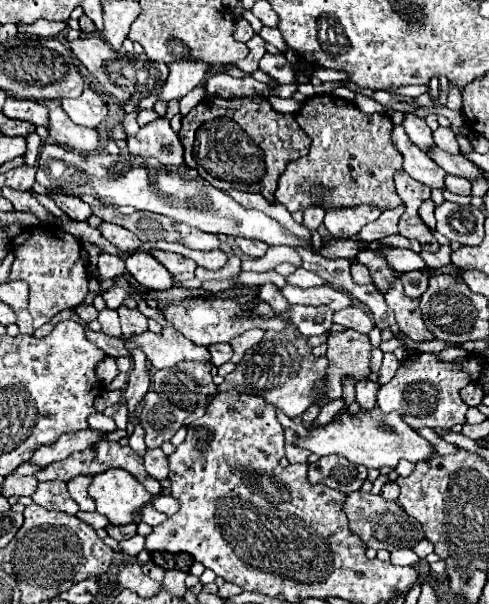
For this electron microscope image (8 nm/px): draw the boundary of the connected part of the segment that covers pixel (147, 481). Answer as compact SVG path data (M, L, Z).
M100 440L98 444L94 444L92 448L86 448L82 452L74 452L72 456L68 456L66 460L62 462L52 462L50 466L42 468L40 472L36 472L36 480L44 482L44 480L62 480L62 482L68 482L76 476L96 476L108 468L122 468L122 470L128 470L152 496L160 494L162 488L160 488L160 482L158 480L152 480L146 470L144 470L144 464L142 464L142 458L134 454L134 450L130 446L120 446L118 442L106 442L106 440Z

